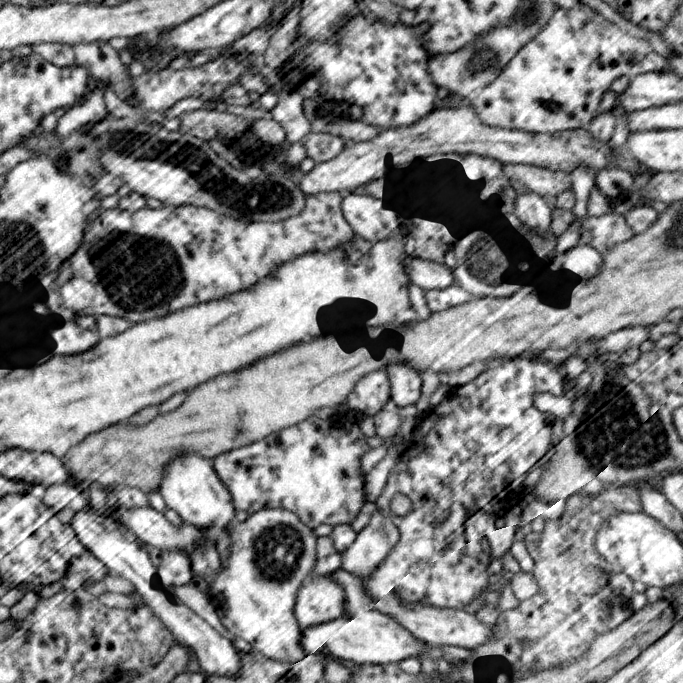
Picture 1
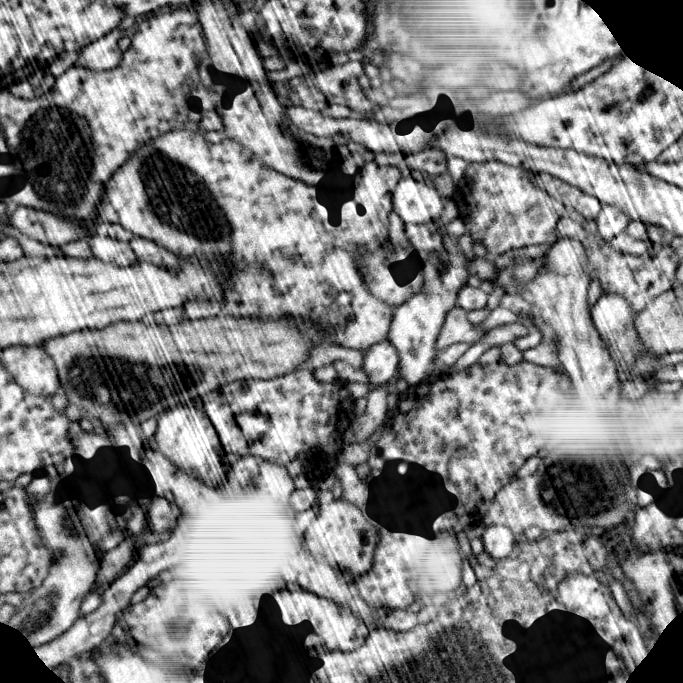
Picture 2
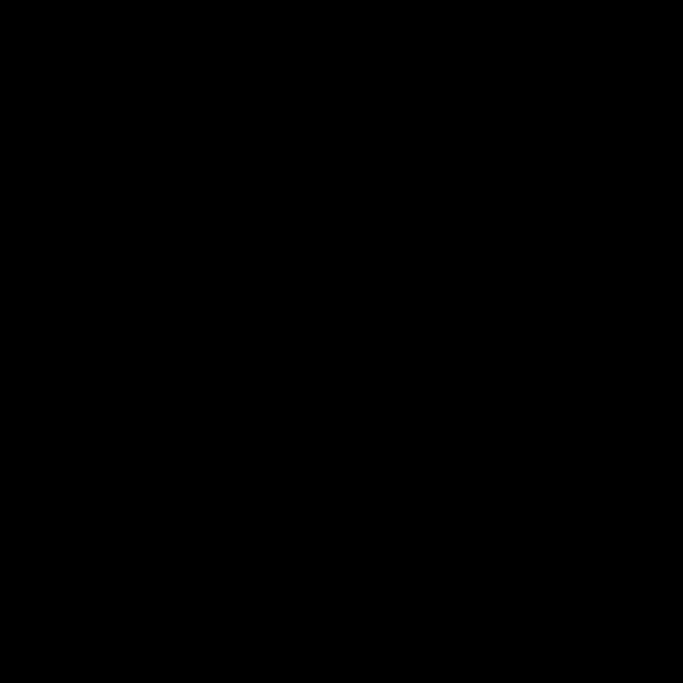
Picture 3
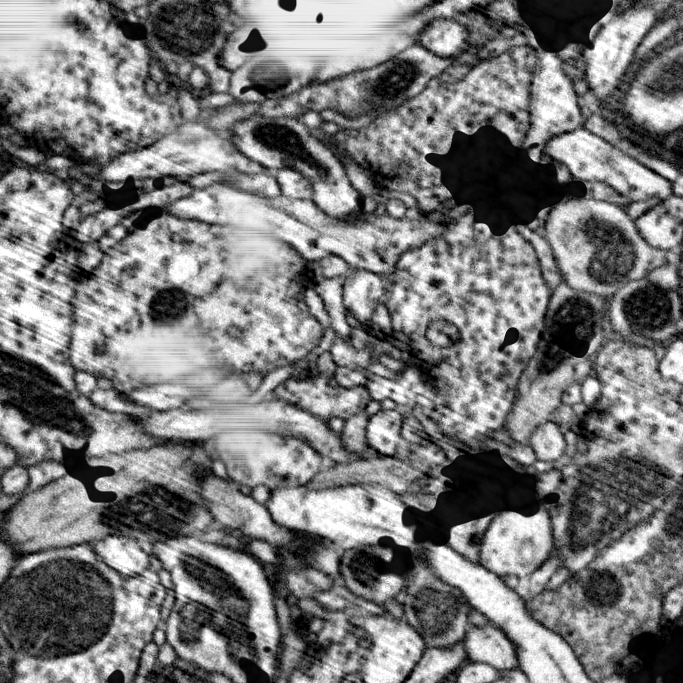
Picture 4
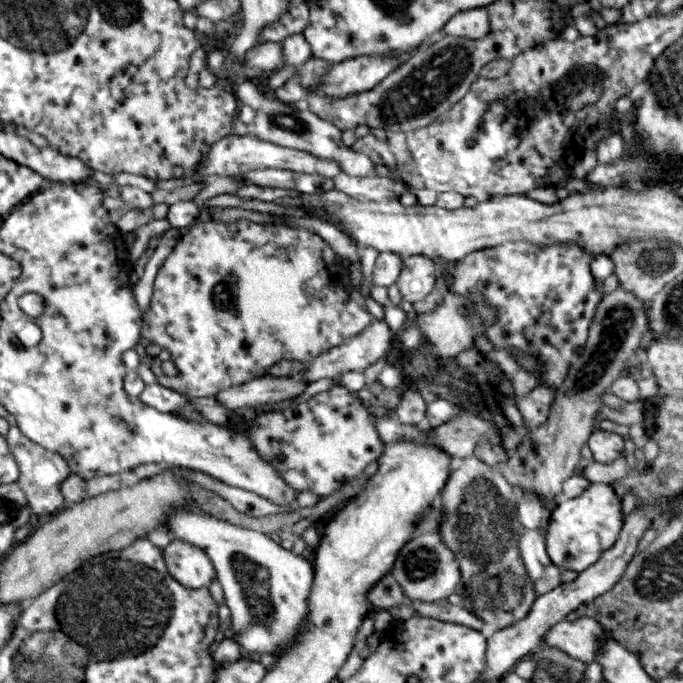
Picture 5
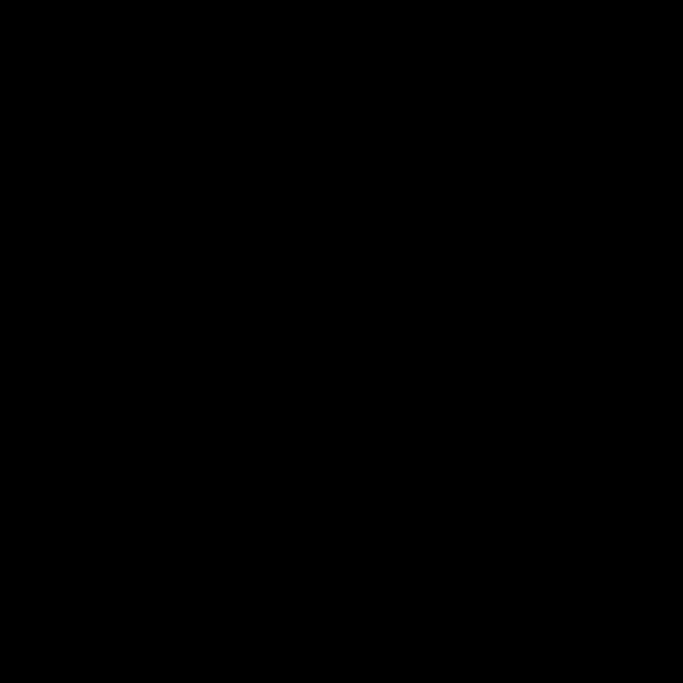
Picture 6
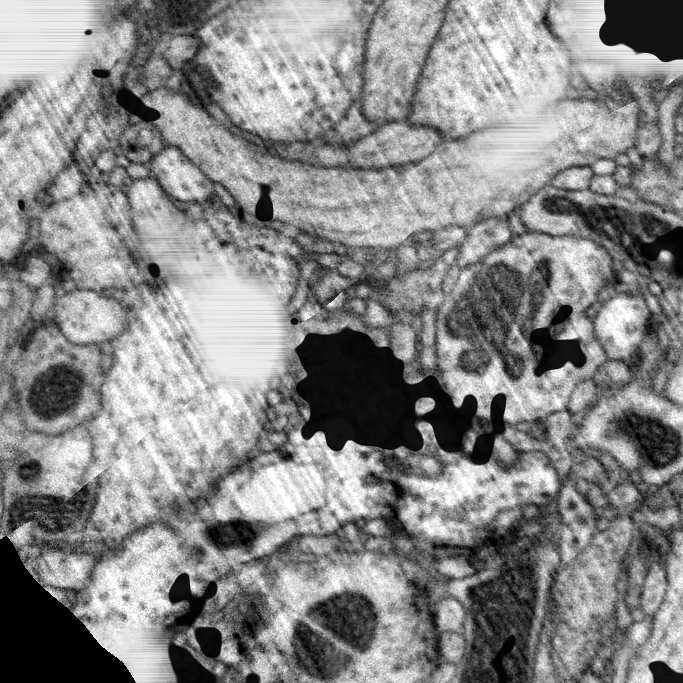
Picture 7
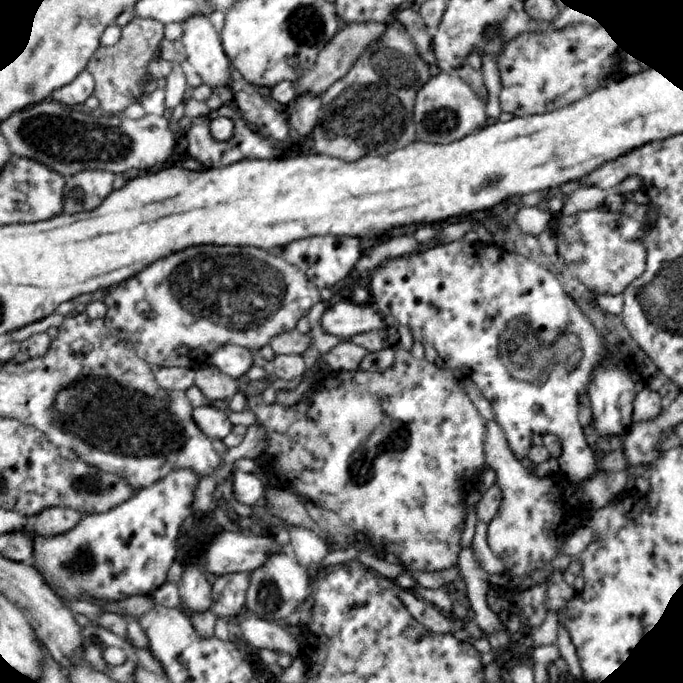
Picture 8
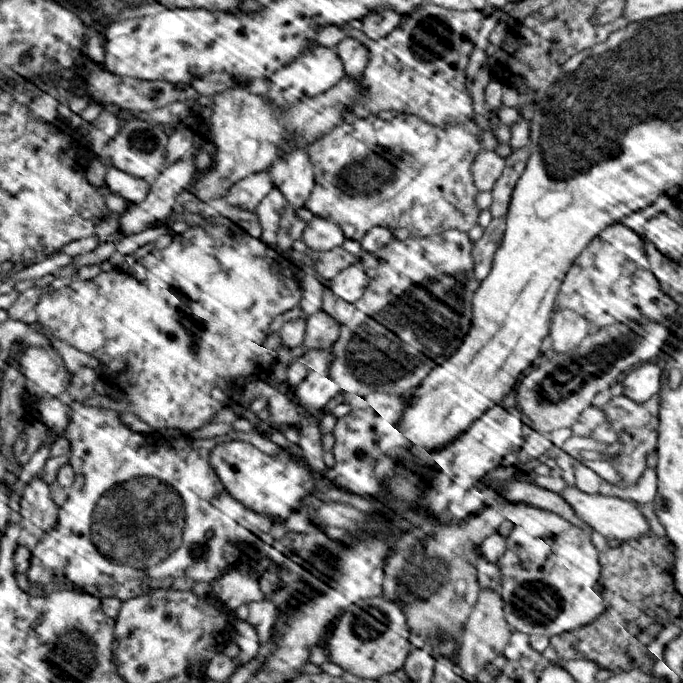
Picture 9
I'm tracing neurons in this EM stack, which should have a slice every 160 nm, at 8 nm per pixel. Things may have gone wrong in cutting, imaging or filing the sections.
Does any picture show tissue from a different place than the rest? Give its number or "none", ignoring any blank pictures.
7

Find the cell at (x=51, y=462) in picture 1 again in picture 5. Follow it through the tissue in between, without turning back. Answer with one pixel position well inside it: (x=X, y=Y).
(x=191, y=565)

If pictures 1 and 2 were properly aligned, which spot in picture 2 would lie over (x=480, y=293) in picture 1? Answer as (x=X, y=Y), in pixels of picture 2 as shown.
(x=503, y=299)

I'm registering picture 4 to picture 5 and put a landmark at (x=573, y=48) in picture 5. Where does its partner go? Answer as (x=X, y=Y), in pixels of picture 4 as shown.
(x=530, y=57)

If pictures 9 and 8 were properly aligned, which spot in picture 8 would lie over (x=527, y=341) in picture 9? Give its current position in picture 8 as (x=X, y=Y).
(x=129, y=198)

